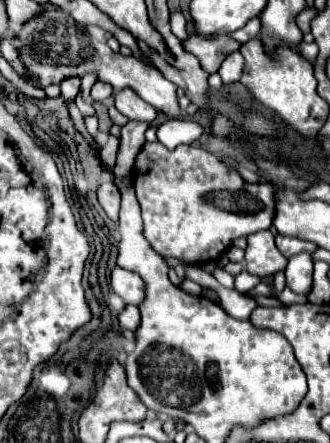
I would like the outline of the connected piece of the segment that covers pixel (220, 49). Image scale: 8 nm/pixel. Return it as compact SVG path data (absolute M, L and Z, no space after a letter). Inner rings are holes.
M191 35L183 47L193 53L203 69L207 69L209 73L217 73L223 59L233 53L233 51L239 51L241 43L235 41L233 37L229 35L219 35L219 37L201 37L201 35Z

